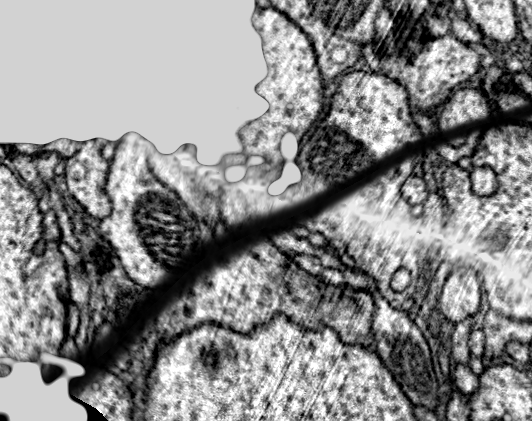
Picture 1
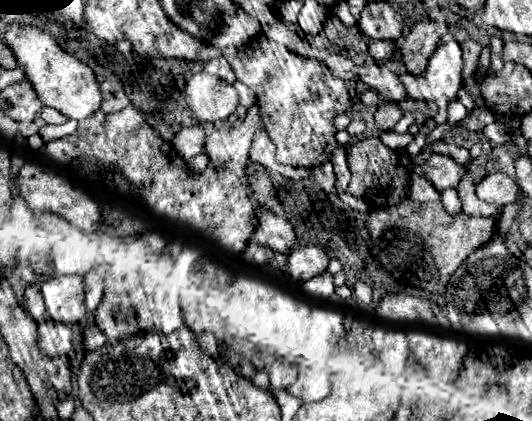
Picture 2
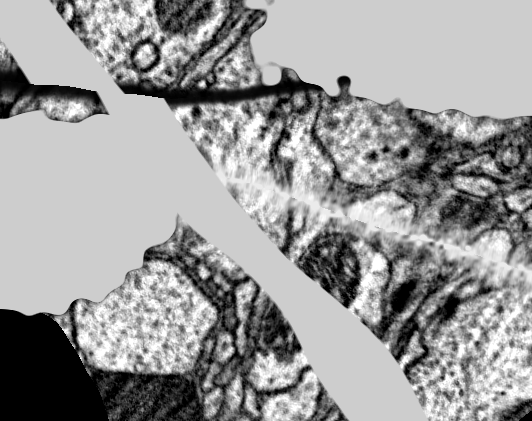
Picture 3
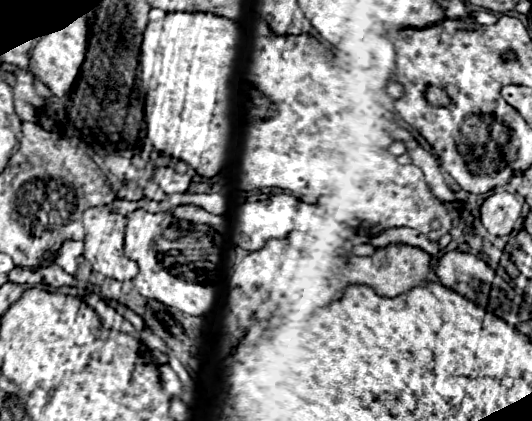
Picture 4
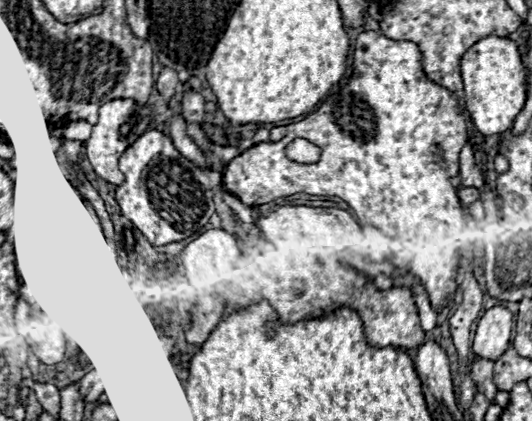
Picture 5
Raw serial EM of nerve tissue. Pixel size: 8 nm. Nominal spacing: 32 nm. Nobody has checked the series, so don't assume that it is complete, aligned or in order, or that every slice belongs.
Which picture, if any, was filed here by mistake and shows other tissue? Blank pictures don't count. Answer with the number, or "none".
2

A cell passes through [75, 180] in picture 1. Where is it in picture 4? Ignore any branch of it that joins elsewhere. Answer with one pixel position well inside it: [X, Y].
[104, 232]

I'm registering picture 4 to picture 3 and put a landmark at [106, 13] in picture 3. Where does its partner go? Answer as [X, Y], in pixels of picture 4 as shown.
[479, 59]

